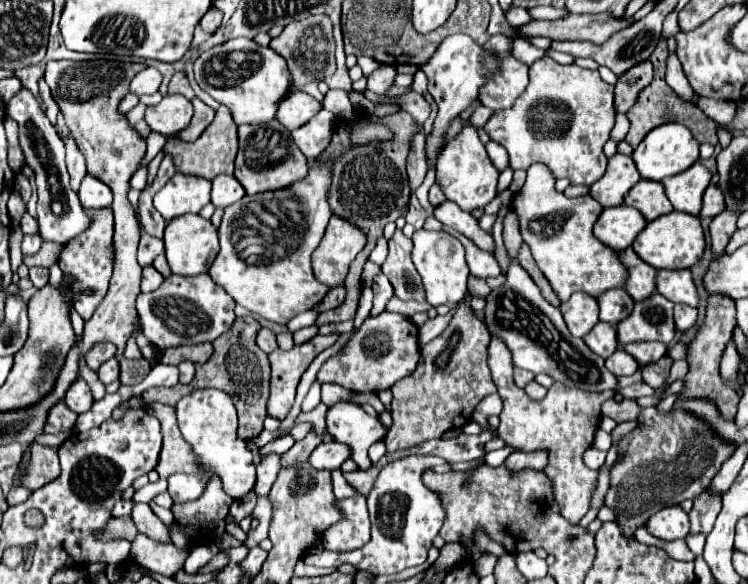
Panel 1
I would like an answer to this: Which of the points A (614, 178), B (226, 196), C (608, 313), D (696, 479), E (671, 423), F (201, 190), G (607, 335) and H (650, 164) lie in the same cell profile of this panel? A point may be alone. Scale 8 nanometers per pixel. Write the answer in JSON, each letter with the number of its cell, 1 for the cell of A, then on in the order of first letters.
{"A":1,"B":2,"C":3,"D":4,"E":4,"F":5,"G":6,"H":7}

